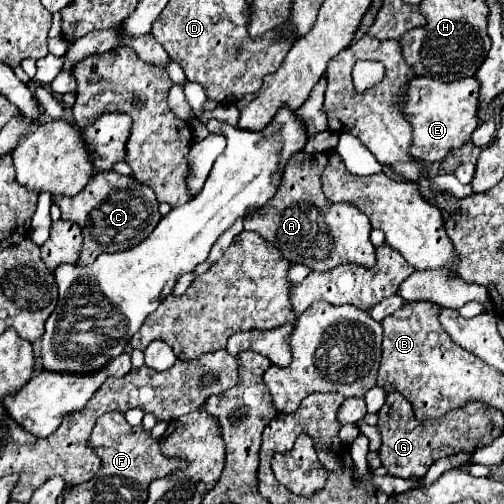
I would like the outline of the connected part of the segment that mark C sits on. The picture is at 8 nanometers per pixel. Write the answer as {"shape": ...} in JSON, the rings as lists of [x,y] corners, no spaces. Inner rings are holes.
{"shape":[[[115,171],[95,173],[81,193],[75,197],[55,197],[53,201],[61,207],[61,219],[75,221],[83,229],[83,249],[77,265],[91,265],[101,253],[125,251],[139,245],[161,219],[153,189]]]}

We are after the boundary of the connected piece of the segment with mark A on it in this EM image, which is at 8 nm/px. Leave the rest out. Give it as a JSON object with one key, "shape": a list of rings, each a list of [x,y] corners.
{"shape":[[[305,151],[297,153],[293,157],[293,161],[289,161],[289,165],[285,167],[279,191],[273,197],[273,201],[269,201],[265,207],[261,207],[253,215],[245,217],[245,229],[259,233],[271,245],[279,247],[281,255],[287,261],[291,261],[291,263],[303,263],[309,269],[329,271],[335,265],[343,265],[343,263],[357,263],[357,265],[363,265],[363,267],[371,267],[377,261],[375,259],[375,247],[373,247],[373,243],[369,239],[371,223],[355,207],[351,207],[347,203],[329,203],[325,199],[319,177],[321,177],[321,171],[325,169],[327,163],[329,163],[327,153],[305,153]]]}

